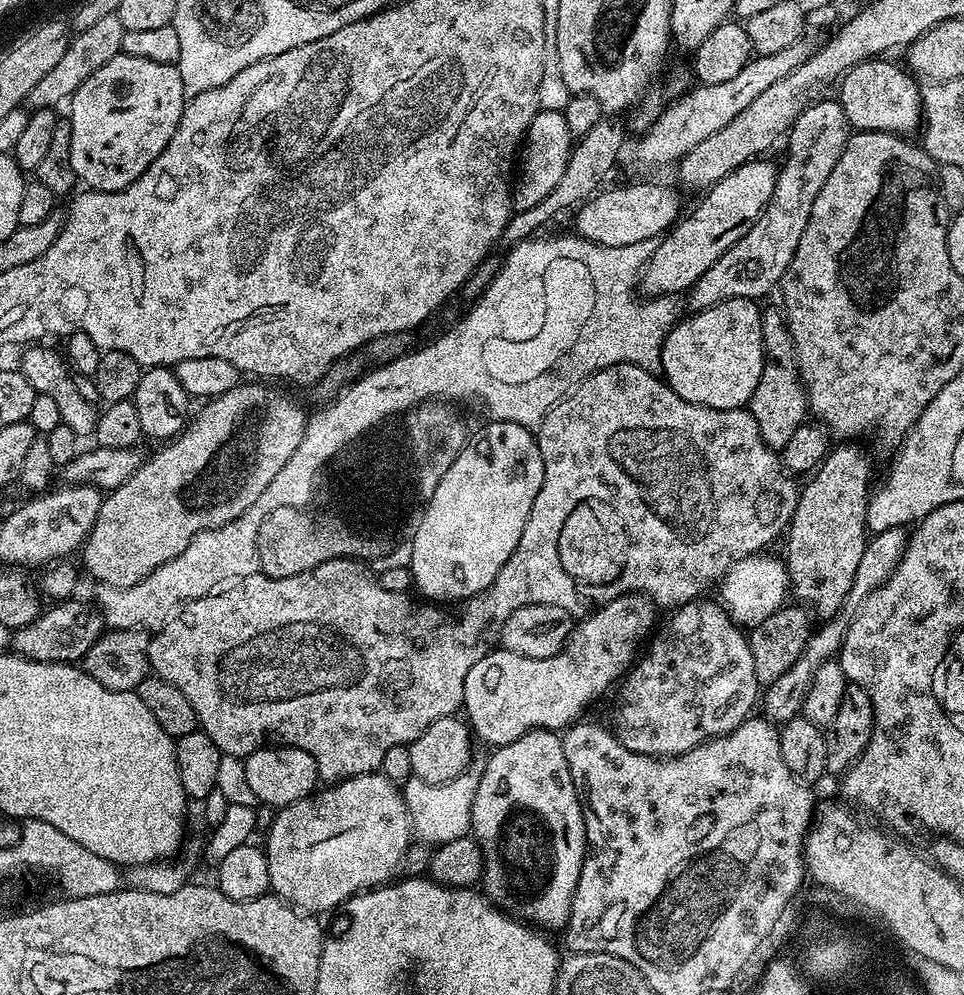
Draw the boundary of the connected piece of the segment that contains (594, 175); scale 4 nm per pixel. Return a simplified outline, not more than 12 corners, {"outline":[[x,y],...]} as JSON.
{"outline":[[601,118],[573,143],[566,171],[538,206],[513,211],[502,240],[533,239],[601,191],[624,132]]}

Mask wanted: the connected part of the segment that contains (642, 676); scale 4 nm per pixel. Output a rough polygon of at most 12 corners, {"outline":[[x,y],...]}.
{"outline":[[682,604],[623,677],[626,750],[681,756],[757,707],[747,635]]}

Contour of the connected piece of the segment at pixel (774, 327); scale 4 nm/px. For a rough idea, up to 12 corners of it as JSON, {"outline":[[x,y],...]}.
{"outline":[[765,307],[762,378],[746,408],[770,449],[809,415],[783,311]]}

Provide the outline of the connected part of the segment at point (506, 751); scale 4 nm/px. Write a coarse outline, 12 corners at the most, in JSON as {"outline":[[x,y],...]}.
{"outline":[[564,741],[482,764],[483,895],[567,929],[588,839]]}

